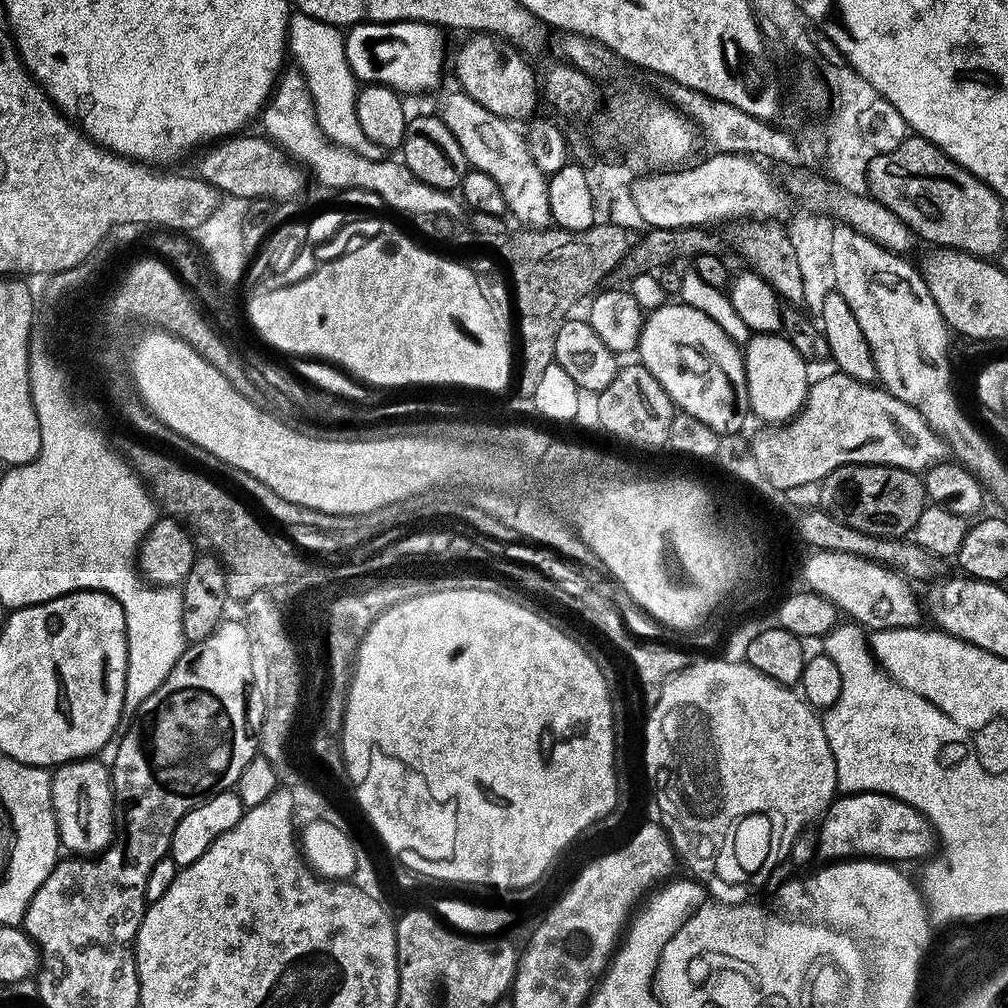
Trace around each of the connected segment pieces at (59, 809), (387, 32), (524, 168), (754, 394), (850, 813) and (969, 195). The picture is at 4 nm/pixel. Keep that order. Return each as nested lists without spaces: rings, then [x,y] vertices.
[[[100,758],[72,760],[52,772],[52,805],[60,843],[69,853],[80,858],[92,858],[112,842],[118,823],[118,805],[112,791],[112,773]]]
[[[400,20],[397,24],[353,24],[344,37],[346,58],[357,81],[386,84],[401,94],[428,92],[446,76],[445,33],[434,24]]]
[[[459,90],[448,92],[434,108],[435,115],[446,124],[446,127],[454,138],[458,140],[465,154],[465,158],[469,165],[475,171],[482,174],[490,174],[490,178],[494,178],[494,182],[498,182],[498,186],[502,190],[502,198],[504,199],[504,207],[516,220],[521,220],[521,225],[529,228],[546,228],[552,224],[552,215],[550,214],[550,198],[548,197],[548,176],[545,172],[538,168],[531,152],[528,149],[528,137],[523,131],[520,132],[513,121],[508,120],[504,116],[498,114],[490,114],[490,110],[486,110],[486,106],[474,102],[474,98],[470,98],[470,94]]]
[[[762,332],[749,335],[748,343],[743,345],[744,369],[746,370],[746,386],[748,387],[748,407],[753,417],[765,420],[768,426],[785,425],[793,417],[797,417],[808,396],[810,377],[808,378],[809,365],[799,356],[798,350],[783,334]]]
[[[851,792],[835,797],[828,805],[819,821],[818,844],[819,856],[824,862],[835,862],[845,859],[883,859],[889,862],[903,864],[908,860],[926,860],[935,855],[938,848],[938,837],[935,828],[916,807],[902,802],[892,795],[881,792]]]
[[[908,134],[901,142],[900,148],[892,153],[882,154],[870,162],[867,178],[867,195],[882,202],[882,206],[886,206],[890,214],[896,214],[906,226],[910,226],[910,230],[921,241],[929,240],[932,243],[930,245],[939,246],[941,249],[962,251],[985,258],[995,257],[995,252],[1004,244],[1005,205],[995,190],[954,163],[943,150],[933,148],[926,138]]]

